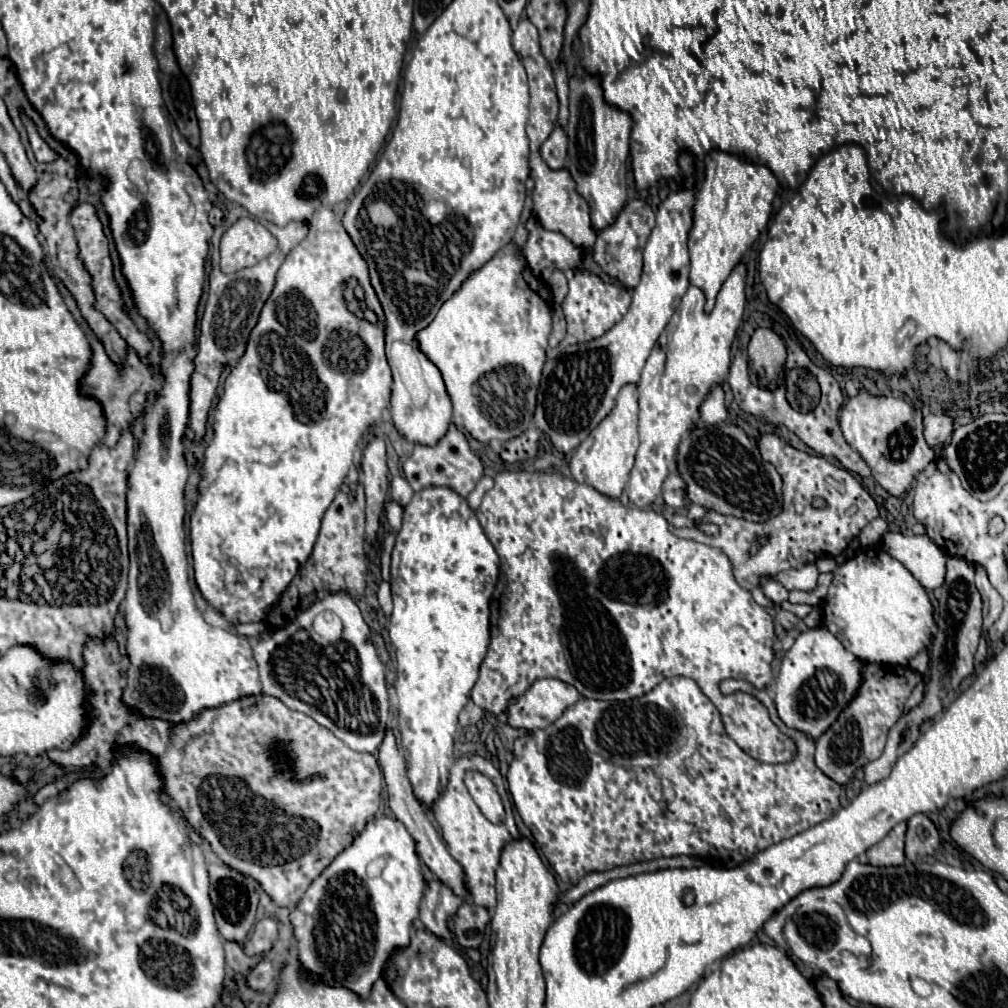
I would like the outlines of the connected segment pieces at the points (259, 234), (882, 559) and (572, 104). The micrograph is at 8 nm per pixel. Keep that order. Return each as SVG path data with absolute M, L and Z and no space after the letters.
M239 218L221 238L221 270L233 274L255 266L277 248L275 236L251 218Z
M867 548L849 558L833 572L833 582L823 606L827 630L861 662L877 664L901 664L905 666L919 650L927 648L933 630L933 606L925 588L913 578L913 574L881 548Z
M575 76L569 80L569 124L565 128L569 136L567 162L577 192L587 200L591 210L591 224L597 232L605 230L617 220L617 214L627 204L627 156L629 156L629 132L631 118L609 106L603 100L599 78Z

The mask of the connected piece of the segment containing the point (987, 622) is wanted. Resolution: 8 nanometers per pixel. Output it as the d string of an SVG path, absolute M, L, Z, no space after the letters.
M975 566L975 584L983 598L983 634L985 634L993 626L993 622L999 618L999 614L1003 610L1003 598L989 584L985 570L979 566Z

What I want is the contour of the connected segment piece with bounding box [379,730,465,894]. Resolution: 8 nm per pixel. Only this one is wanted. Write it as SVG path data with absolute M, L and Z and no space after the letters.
M387 730L387 736L385 736L383 744L379 746L379 764L381 764L381 770L383 770L383 774L385 774L385 782L387 782L389 806L391 806L391 810L393 810L395 818L397 818L399 822L403 822L405 828L409 830L409 834L413 836L419 858L431 868L431 872L433 872L441 882L449 884L455 894L463 894L463 892L465 892L463 870L461 870L461 866L451 858L451 854L447 852L447 848L445 848L443 840L439 838L437 830L435 830L433 824L429 822L429 818L427 818L427 814L425 814L421 802L415 798L413 788L411 788L411 782L409 782L407 772L405 772L405 758L403 758L403 754L401 754L399 748L397 748L391 730Z

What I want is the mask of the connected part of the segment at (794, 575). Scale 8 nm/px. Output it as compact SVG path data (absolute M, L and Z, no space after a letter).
M805 564L797 570L785 570L785 572L777 574L777 578L771 578L771 580L777 580L787 590L813 590L817 584L817 576L819 576L817 566Z

